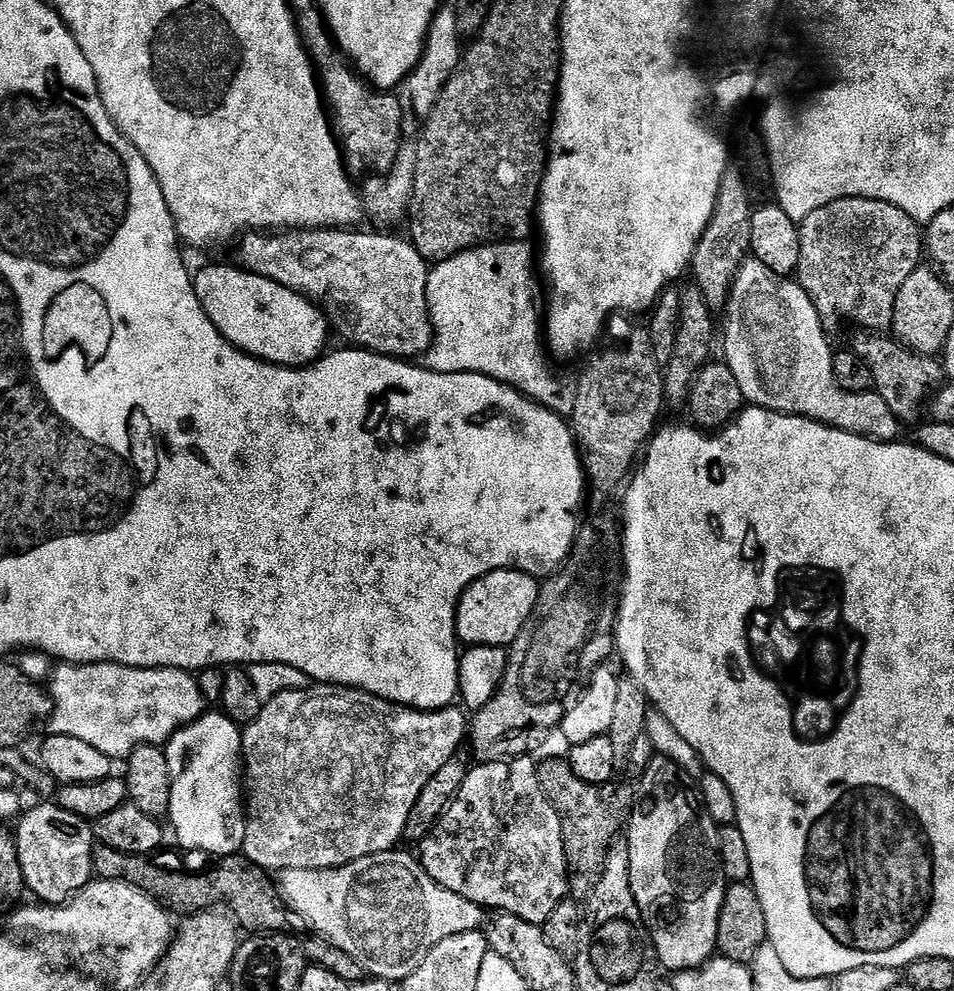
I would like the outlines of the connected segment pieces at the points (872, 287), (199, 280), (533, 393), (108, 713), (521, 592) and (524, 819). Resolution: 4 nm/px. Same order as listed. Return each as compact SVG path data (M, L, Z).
M842 198L838 202L830 202L830 206L814 210L814 214L799 221L799 225L802 250L796 267L798 283L806 290L810 302L814 302L825 329L832 330L839 326L840 320L849 320L857 324L857 329L872 334L887 333L892 327L894 302L898 298L898 290L902 290L902 282L906 282L912 271L922 264L921 225L910 218L906 210L898 210L898 206L890 202L870 198Z
M216 264L213 268L204 268L195 273L194 283L198 302L202 310L214 322L214 326L235 348L252 356L255 360L265 360L267 364L277 364L283 368L307 368L309 364L325 355L324 343L328 340L330 321L313 301L300 293L290 290L273 280L255 276L239 267L227 268L224 264Z
M505 242L485 244L483 248L469 248L449 260L441 260L428 273L426 298L432 319L432 347L422 364L431 372L442 374L482 374L503 384L509 384L534 403L549 408L554 414L570 418L574 401L578 399L576 380L563 384L552 369L553 361L542 339L542 312L536 309L536 276L531 243Z
M121 664L55 665L50 687L51 715L46 720L54 736L82 738L113 762L127 758L140 744L163 745L180 728L206 711L197 677L182 668L127 668Z
M503 568L478 578L464 591L460 604L456 607L457 641L464 646L498 646L499 648L510 646L532 617L534 606L540 600L540 590L541 585L537 577L528 576L525 572L517 572L515 568Z
M528 754L469 767L450 806L427 838L419 841L418 848L423 871L428 872L438 886L454 890L454 894L462 894L462 898L470 898L470 902L485 910L509 912L526 922L543 926L555 908L565 903L570 869L562 822L538 782L537 767L537 762Z

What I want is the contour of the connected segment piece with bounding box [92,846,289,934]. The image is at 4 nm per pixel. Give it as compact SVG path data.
M103 846L92 849L92 870L99 879L130 882L130 886L138 886L138 890L153 896L169 913L207 912L223 906L243 931L245 928L245 933L280 934L287 929L284 927L288 924L289 913L278 903L277 889L273 881L272 884L268 881L269 873L249 862L243 854L217 859L209 872L175 872L154 861L147 856L122 854Z

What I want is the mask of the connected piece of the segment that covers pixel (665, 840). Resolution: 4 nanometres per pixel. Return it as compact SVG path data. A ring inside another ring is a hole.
M653 755L650 766L639 777L640 792L626 825L626 839L630 850L630 886L638 902L644 926L652 935L656 959L669 968L669 973L690 971L703 967L717 951L718 918L730 881L724 876L720 857L721 825L710 818L704 808L697 781L682 766L670 758Z

